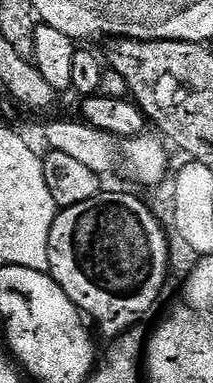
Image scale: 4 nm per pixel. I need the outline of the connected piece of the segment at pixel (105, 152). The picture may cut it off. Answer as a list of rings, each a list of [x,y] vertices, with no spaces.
[[[57,119],[44,129],[43,139],[48,143],[46,146],[50,150],[57,153],[66,153],[69,157],[81,161],[88,169],[100,173],[113,170],[115,162],[120,159],[123,162],[124,169],[143,187],[151,187],[154,183],[161,182],[166,175],[169,175],[168,148],[151,133],[144,133],[135,139],[124,139],[118,143],[109,133],[93,129],[85,122],[70,123],[67,119]]]

